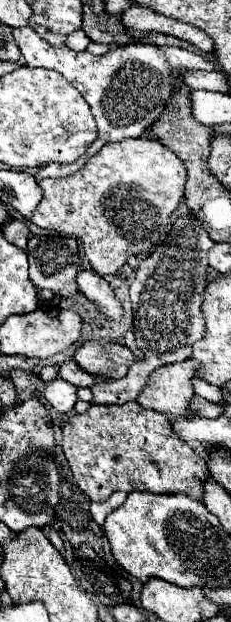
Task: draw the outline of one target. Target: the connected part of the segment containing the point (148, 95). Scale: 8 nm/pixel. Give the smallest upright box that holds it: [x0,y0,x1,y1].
[17,27,213,181]

